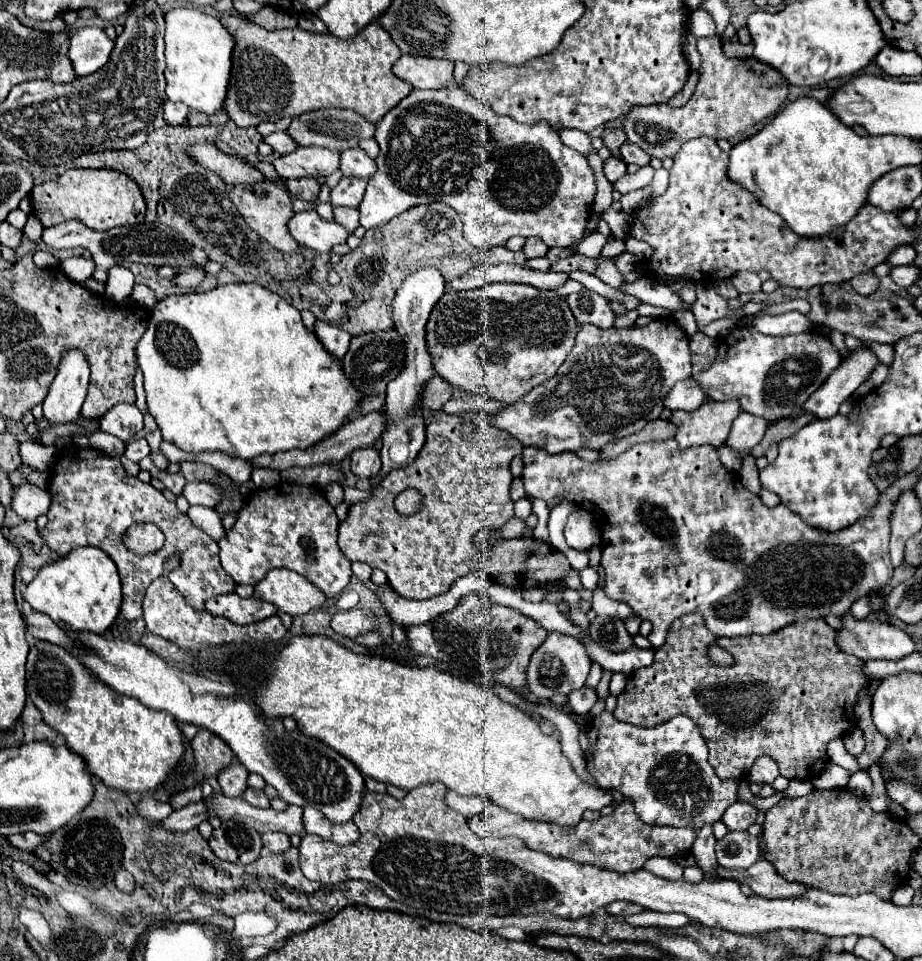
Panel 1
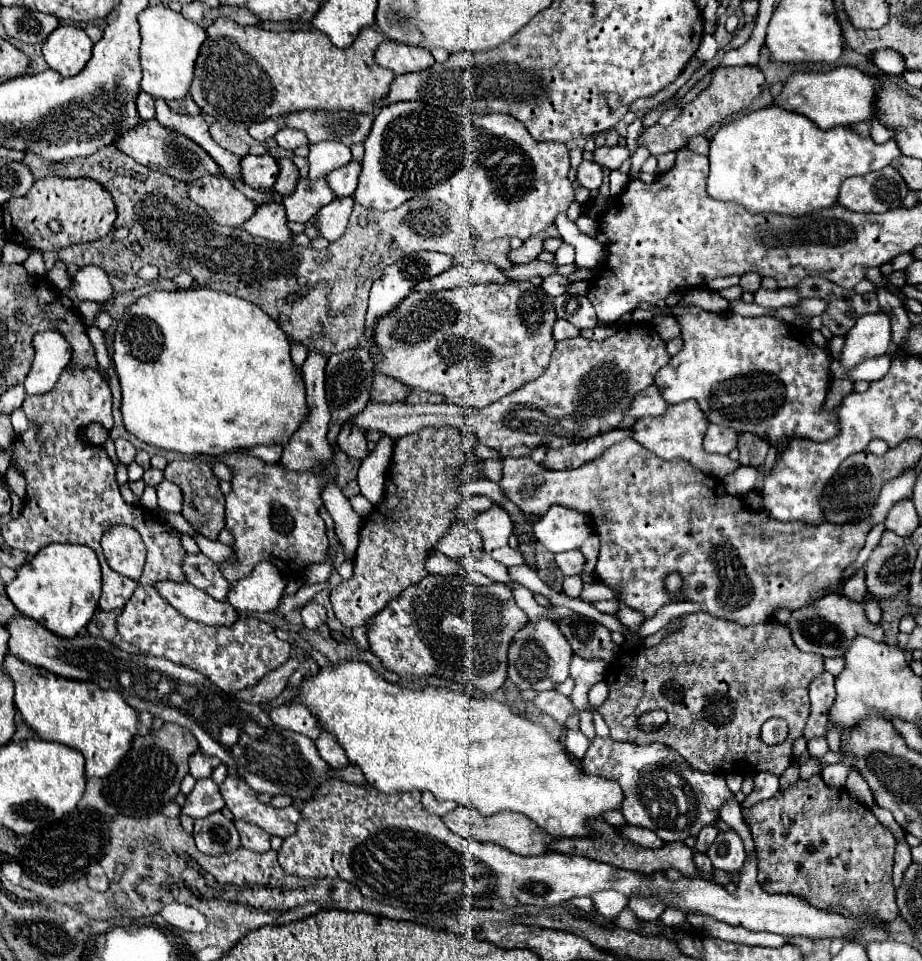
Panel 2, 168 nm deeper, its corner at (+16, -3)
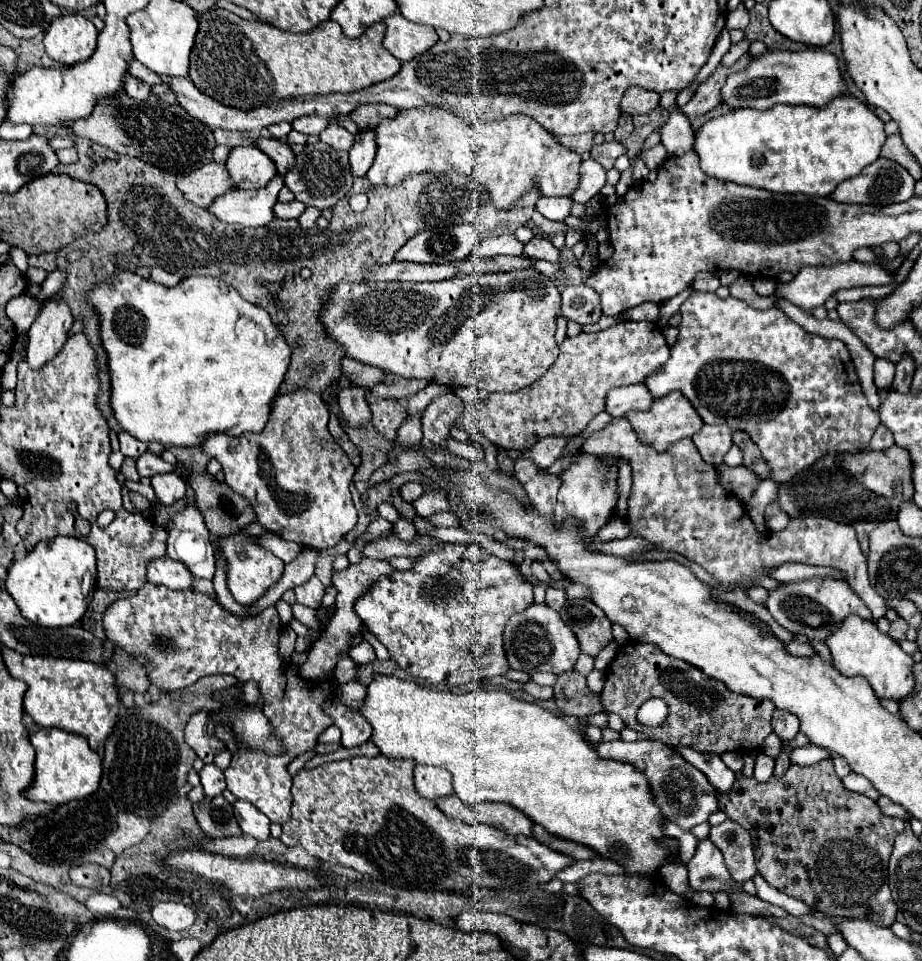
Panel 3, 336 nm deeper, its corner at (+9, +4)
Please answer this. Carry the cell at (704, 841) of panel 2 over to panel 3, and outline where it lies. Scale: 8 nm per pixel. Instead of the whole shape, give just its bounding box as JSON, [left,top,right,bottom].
[687,841,743,893]

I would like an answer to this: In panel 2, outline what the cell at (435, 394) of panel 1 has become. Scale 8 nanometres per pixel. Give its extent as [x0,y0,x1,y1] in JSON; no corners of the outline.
[372,374,412,402]

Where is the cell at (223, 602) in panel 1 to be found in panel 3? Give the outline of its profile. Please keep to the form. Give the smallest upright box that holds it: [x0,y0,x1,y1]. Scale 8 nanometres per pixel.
[147,555,193,589]

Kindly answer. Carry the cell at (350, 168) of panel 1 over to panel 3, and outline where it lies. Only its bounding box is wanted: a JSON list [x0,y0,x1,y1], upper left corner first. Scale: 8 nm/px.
[321,123,353,151]

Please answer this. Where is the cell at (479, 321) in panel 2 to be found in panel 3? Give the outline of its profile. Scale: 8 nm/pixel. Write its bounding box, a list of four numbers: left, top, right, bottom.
[319,269,561,391]

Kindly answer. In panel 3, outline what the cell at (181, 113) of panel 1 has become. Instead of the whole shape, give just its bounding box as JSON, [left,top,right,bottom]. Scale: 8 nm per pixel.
[125,75,151,101]

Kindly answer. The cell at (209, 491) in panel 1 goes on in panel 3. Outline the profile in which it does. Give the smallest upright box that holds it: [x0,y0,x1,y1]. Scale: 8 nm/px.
[151,471,187,505]

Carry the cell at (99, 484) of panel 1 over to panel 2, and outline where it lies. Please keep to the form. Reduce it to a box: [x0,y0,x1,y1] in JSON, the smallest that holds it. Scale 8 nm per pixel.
[2,370,186,612]

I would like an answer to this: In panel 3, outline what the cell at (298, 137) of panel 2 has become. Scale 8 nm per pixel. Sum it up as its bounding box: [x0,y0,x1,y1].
[293,115,329,135]

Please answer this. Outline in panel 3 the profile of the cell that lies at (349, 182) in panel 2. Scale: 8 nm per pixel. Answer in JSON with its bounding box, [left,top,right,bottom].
[349,131,377,175]

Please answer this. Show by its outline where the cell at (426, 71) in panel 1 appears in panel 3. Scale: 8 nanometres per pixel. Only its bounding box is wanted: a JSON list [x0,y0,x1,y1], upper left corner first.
[383,11,439,63]

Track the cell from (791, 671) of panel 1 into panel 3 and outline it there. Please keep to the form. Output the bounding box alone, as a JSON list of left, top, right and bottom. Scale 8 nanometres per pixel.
[601,643,775,753]

